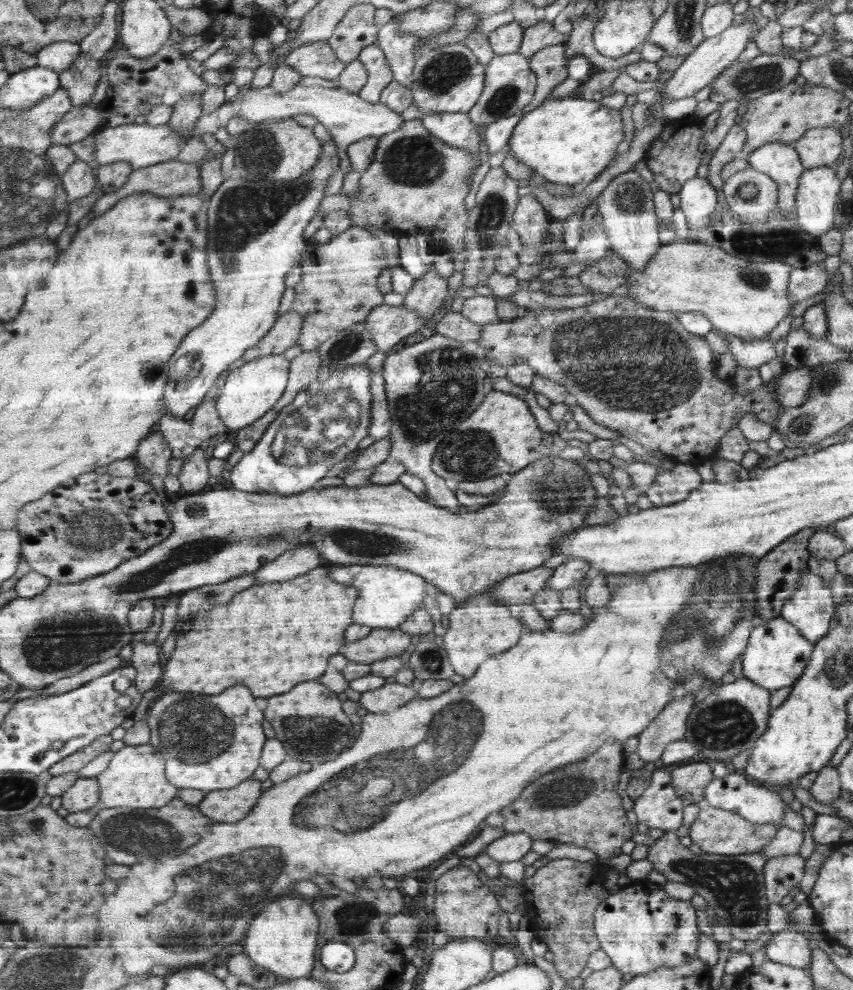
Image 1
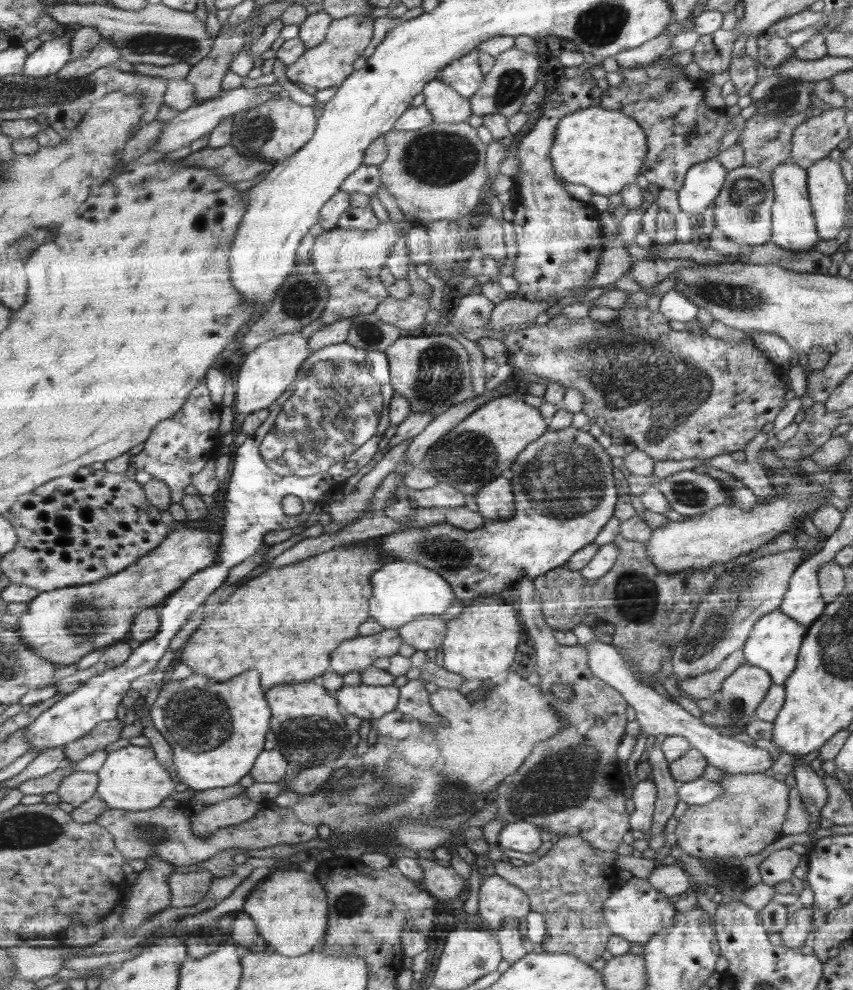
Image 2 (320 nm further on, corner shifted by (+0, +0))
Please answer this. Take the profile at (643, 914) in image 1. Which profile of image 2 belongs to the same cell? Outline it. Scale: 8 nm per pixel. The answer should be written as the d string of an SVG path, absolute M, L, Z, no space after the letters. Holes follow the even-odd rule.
M637 877L626 881L618 892L614 892L614 895L605 901L604 916L606 924L613 929L613 933L631 945L638 943L644 946L658 931L677 923L676 910L665 894L654 889L648 880Z

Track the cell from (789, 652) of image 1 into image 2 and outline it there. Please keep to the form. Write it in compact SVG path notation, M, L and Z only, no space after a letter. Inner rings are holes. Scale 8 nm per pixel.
M780 609L763 616L754 626L742 648L746 663L769 672L774 684L784 685L797 668L798 653L805 637L807 626L800 624Z

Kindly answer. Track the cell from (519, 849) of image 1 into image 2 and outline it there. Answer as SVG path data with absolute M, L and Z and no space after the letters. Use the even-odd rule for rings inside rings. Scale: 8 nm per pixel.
M520 821L504 825L497 842L499 849L512 849L531 853L540 848L540 830L538 825Z

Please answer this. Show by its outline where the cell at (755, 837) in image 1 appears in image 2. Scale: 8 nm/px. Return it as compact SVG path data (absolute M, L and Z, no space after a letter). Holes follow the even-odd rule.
M725 773L717 782L724 787L725 794L703 805L688 805L688 809L677 818L675 829L677 845L682 848L686 857L715 858L738 857L744 858L758 854L766 846L772 844L782 836L782 825L788 812L788 786L778 782L778 778L770 778L764 773Z

